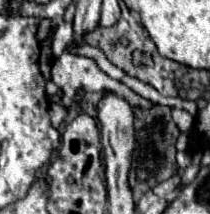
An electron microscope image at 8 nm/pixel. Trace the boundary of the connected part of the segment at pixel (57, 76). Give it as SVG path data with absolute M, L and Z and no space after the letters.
M63 53L57 57L51 65L51 81L63 89L63 101L61 105L69 105L73 99L73 93L77 89L85 91L115 91L117 95L125 97L131 105L141 105L141 107L151 107L151 103L143 97L139 97L135 91L131 91L127 85L121 81L113 81L109 75L105 75L93 59L87 57L77 57L71 53Z

